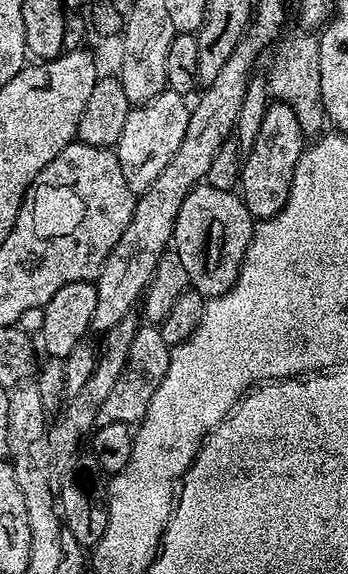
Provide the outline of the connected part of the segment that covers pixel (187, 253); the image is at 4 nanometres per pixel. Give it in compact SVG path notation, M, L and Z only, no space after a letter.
M207 182L190 190L186 202L182 202L182 210L178 210L172 231L174 251L182 258L190 288L205 298L229 292L240 273L253 231L254 218L235 191L218 190Z

